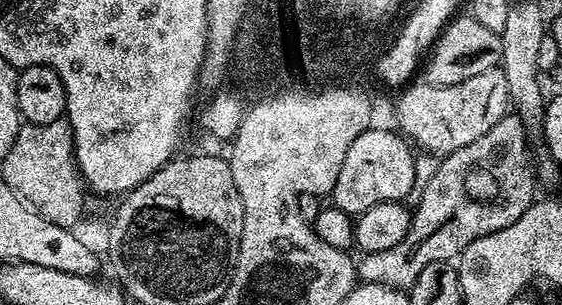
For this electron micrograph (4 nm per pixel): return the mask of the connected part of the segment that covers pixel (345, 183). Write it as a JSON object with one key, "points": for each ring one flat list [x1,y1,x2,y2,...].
{"points":[[367,129,360,137,350,140,348,153,344,153,340,165,340,177,332,184,333,206,346,215,363,215,372,205,397,203,405,200,414,189,415,152,411,144,397,130,374,131]]}

